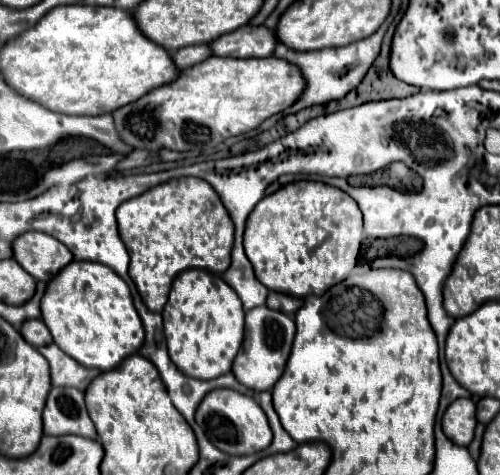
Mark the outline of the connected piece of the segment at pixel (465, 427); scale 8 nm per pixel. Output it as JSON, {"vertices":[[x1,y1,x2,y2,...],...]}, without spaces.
{"vertices":[[470,398,454,400,442,416,444,434,458,446,468,446,476,428,476,404]]}

